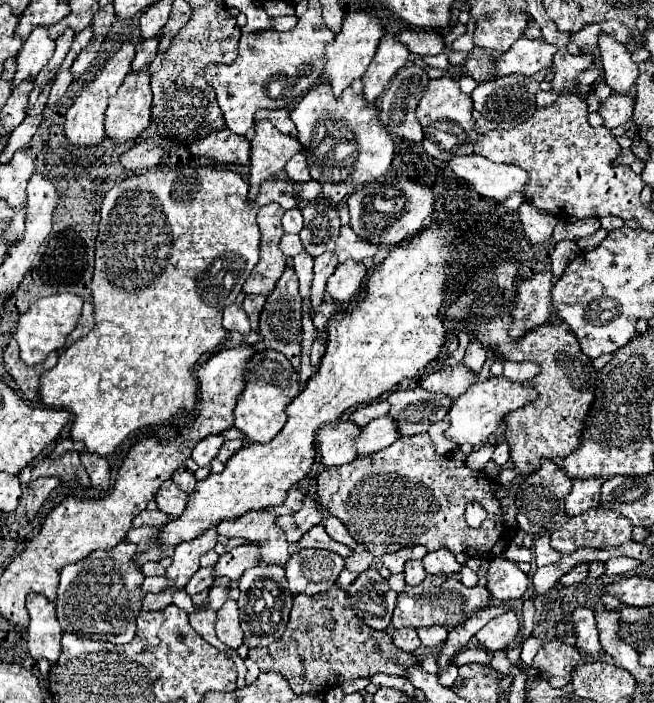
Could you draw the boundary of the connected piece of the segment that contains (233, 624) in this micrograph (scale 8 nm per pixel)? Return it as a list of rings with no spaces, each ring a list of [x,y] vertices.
[[[227,601],[219,611],[217,611],[217,621],[215,621],[215,631],[221,643],[225,643],[231,649],[237,649],[243,643],[243,631],[239,627],[239,611],[235,601]]]

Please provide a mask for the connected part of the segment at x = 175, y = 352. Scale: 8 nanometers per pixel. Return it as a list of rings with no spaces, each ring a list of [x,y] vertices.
[[[183,167],[177,171],[161,171],[161,169],[151,169],[147,173],[139,173],[139,175],[131,175],[127,179],[123,179],[121,183],[117,183],[103,199],[101,205],[101,223],[99,223],[99,235],[97,235],[97,243],[95,243],[95,273],[91,279],[91,295],[93,295],[93,305],[95,309],[95,325],[91,329],[91,333],[83,339],[79,339],[77,343],[73,343],[69,349],[65,349],[59,355],[59,361],[53,369],[45,371],[41,377],[41,401],[49,407],[63,407],[73,415],[73,427],[71,427],[71,439],[75,441],[83,441],[85,449],[89,453],[99,453],[101,457],[107,457],[109,453],[115,451],[115,447],[127,439],[129,433],[141,429],[141,427],[149,427],[149,425],[157,425],[163,421],[171,421],[175,419],[175,423],[183,423],[189,421],[193,417],[195,411],[195,403],[197,403],[197,379],[195,379],[195,365],[199,361],[199,357],[207,351],[215,351],[223,341],[229,339],[229,333],[223,329],[221,325],[221,315],[225,311],[225,307],[229,307],[235,297],[239,295],[245,279],[251,275],[253,267],[259,261],[259,227],[255,223],[255,215],[257,211],[267,205],[267,203],[279,203],[283,209],[293,209],[299,203],[299,197],[295,199],[295,185],[287,179],[287,177],[273,177],[267,179],[255,201],[248,199],[249,183],[245,181],[245,177],[241,173],[229,171],[229,169],[211,169],[211,167],[201,167],[201,169],[193,169],[193,167]]]

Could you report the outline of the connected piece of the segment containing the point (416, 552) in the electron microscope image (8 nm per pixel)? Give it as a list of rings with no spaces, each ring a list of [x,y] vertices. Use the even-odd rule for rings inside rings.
[[[413,545],[413,547],[405,547],[405,549],[401,549],[401,551],[383,555],[381,561],[383,561],[383,565],[385,565],[391,573],[401,573],[407,561],[411,561],[411,559],[423,559],[425,553],[427,553],[425,547],[421,547],[421,545]]]

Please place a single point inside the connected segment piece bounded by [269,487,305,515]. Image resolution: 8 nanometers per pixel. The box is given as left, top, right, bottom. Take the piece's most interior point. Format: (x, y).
(294, 502)

